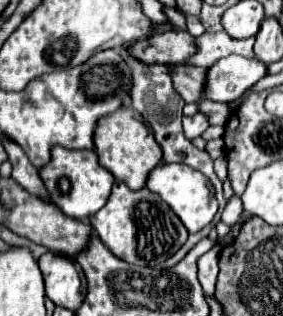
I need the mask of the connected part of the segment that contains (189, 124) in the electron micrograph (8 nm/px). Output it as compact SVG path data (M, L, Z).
M198 111L196 115L192 115L192 117L184 117L184 135L186 135L186 139L194 139L194 137L198 137L198 135L202 135L204 131L208 129L208 117L202 113L202 111Z

